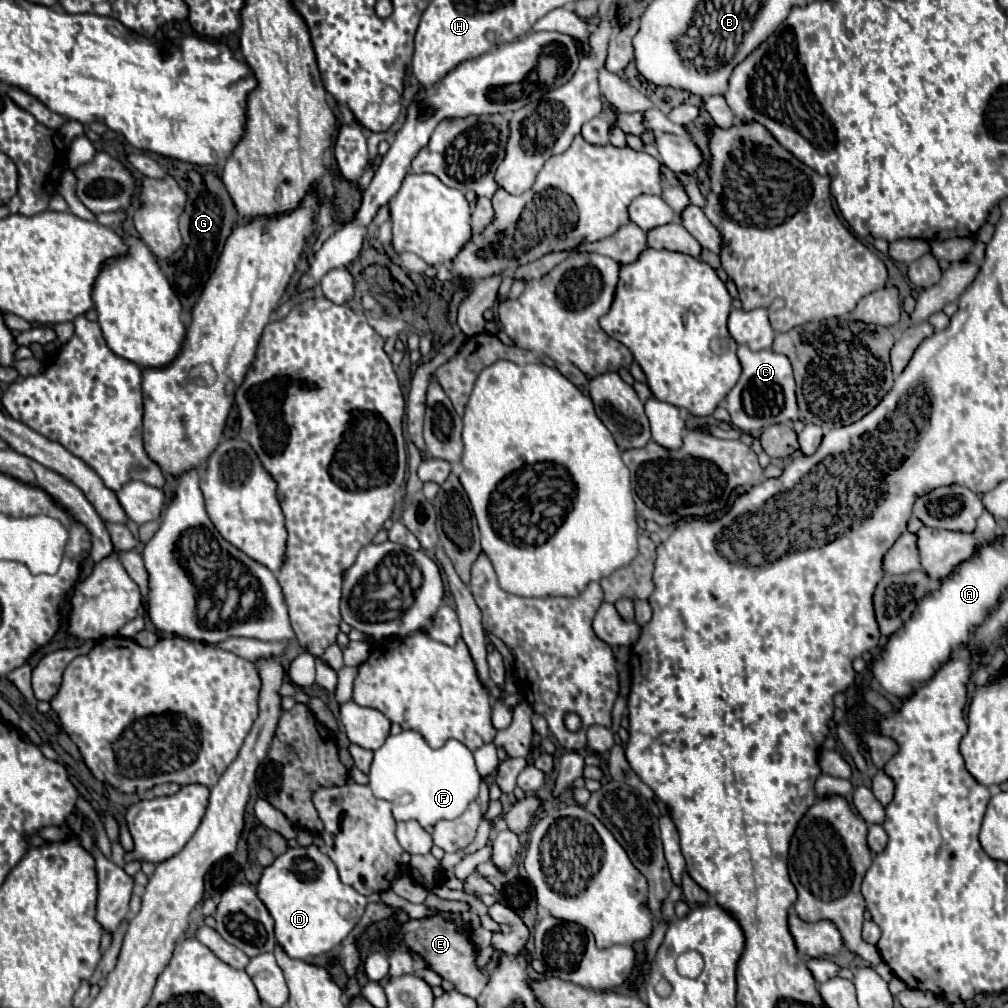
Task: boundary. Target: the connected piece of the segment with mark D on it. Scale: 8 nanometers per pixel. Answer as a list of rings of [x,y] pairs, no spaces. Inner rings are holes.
[[[315,844],[287,848],[283,856],[263,868],[257,894],[275,920],[275,938],[291,958],[309,960],[337,948],[361,920],[367,898],[341,884],[335,864]],[[347,904],[347,910],[339,910]]]

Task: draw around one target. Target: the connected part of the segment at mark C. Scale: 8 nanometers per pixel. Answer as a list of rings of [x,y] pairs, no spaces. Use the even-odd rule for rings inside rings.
[[[745,346],[737,348],[737,358],[741,362],[741,376],[727,394],[727,410],[731,414],[731,422],[739,430],[751,432],[767,428],[771,424],[797,420],[799,412],[795,398],[795,380],[789,358],[771,350],[753,352]]]

